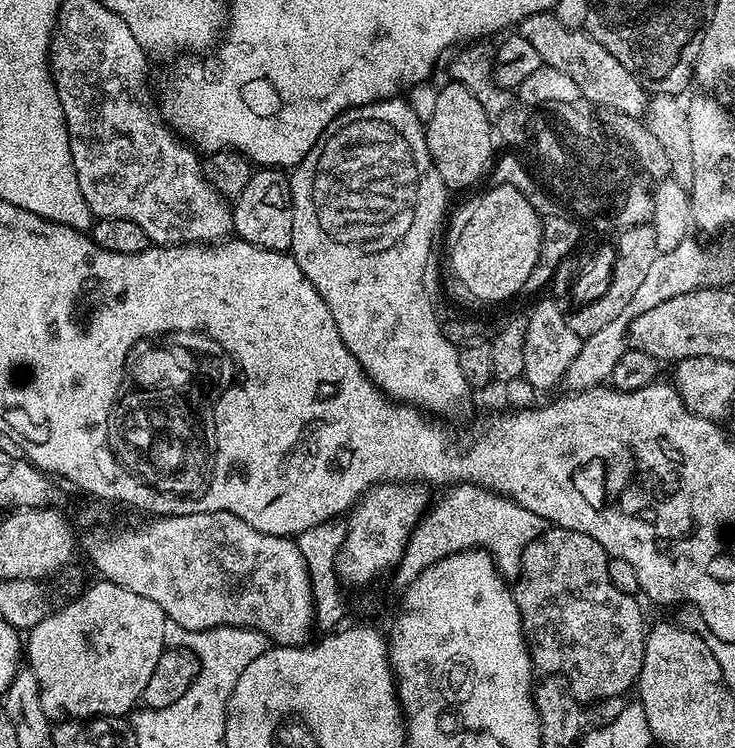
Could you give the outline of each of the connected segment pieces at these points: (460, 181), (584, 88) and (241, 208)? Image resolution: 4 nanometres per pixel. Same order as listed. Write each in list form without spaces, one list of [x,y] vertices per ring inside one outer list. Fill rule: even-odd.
[[[448,82],[445,88],[439,89],[434,114],[430,114],[424,124],[424,137],[430,158],[438,174],[442,174],[442,182],[450,190],[470,187],[483,172],[485,175],[489,171],[493,163],[492,124],[488,121],[486,110],[482,110],[482,102],[478,102],[464,84]]]
[[[535,12],[518,25],[518,35],[526,38],[534,50],[538,50],[541,65],[563,71],[577,83],[581,97],[601,109],[614,109],[628,117],[643,117],[648,110],[649,93],[639,80],[629,75],[625,68],[606,50],[606,46],[594,42],[590,34],[578,28],[567,28],[548,12]]]
[[[261,167],[253,171],[246,190],[234,197],[232,232],[248,244],[271,252],[288,252],[292,246],[292,181],[287,171]]]

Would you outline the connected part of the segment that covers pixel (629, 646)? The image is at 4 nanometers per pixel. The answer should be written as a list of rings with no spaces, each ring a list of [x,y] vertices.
[[[548,526],[522,554],[520,574],[511,585],[533,669],[540,674],[561,677],[572,695],[581,702],[623,697],[624,691],[639,681],[642,670],[646,623],[640,609],[641,601],[630,594],[622,594],[622,590],[617,590],[614,582],[610,582],[609,559],[607,550],[590,538],[590,534]]]

